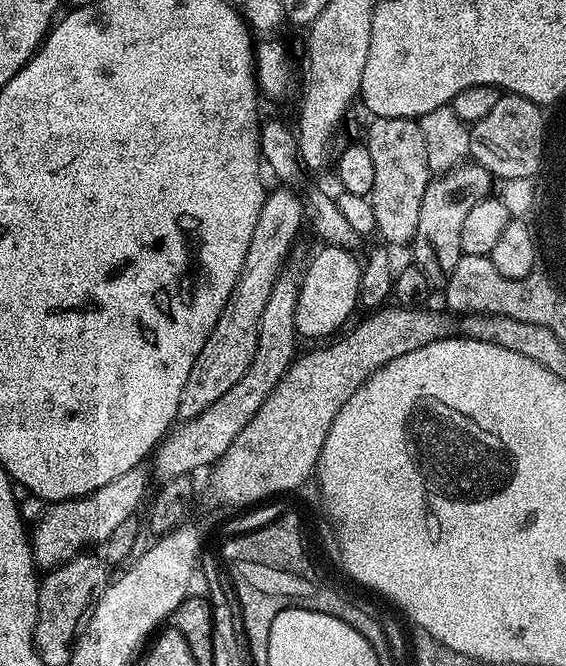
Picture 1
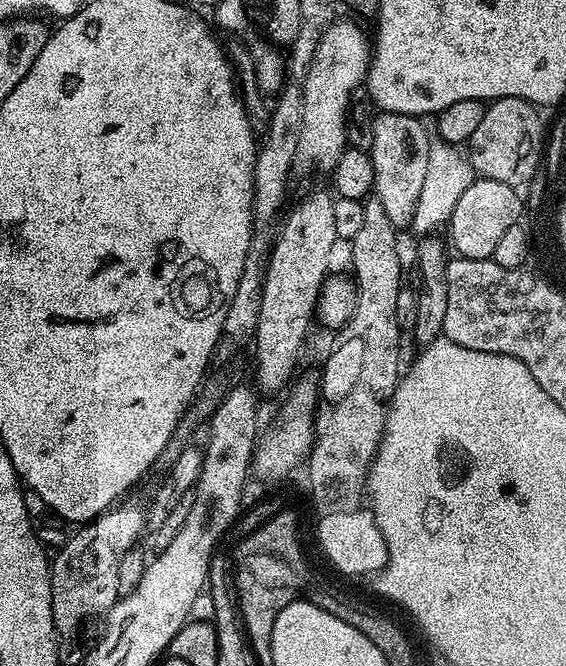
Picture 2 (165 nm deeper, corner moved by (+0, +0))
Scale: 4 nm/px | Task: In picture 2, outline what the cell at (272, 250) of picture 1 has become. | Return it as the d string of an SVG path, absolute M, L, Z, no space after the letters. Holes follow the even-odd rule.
M341 19L332 23L322 36L311 57L304 86L304 109L300 141L297 144L299 159L321 164L330 170L346 147L345 125L349 122L349 107L357 93L356 87L365 83L370 67L370 40L356 24Z

